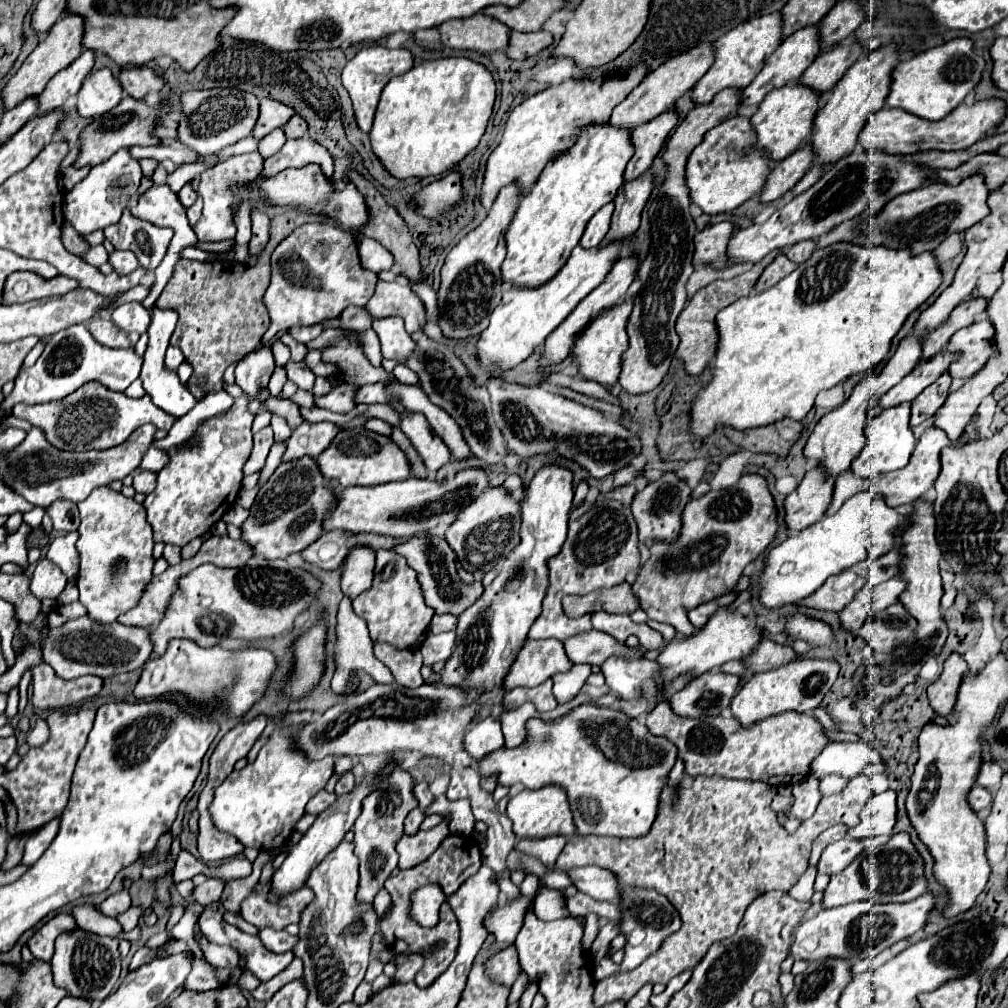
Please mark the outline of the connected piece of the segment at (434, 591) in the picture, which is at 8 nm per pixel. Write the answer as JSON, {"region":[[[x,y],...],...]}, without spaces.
{"region":[[[430,532],[424,534],[414,534],[412,538],[408,538],[406,542],[400,542],[392,548],[396,554],[404,556],[408,560],[408,566],[416,570],[418,580],[424,588],[424,596],[428,600],[428,606],[432,606],[436,610],[436,614],[444,614],[444,612],[452,612],[452,614],[462,614],[472,600],[478,600],[482,594],[482,586],[474,584],[474,586],[466,586],[460,588],[460,576],[458,576],[458,566],[456,566],[456,552],[450,548],[450,544],[446,542],[444,536],[432,536]]]}

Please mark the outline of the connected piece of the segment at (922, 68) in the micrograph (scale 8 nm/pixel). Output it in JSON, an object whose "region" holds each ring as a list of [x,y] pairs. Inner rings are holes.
{"region":[[[952,38],[942,46],[916,54],[912,60],[900,62],[892,72],[892,90],[886,104],[926,120],[942,120],[974,90],[982,78],[984,66],[986,62],[974,52],[970,38]]]}

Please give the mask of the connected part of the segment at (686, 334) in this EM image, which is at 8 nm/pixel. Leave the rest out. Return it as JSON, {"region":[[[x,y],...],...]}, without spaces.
{"region":[[[776,250],[770,252],[766,258],[762,258],[760,262],[754,264],[752,270],[740,274],[740,276],[734,276],[730,280],[716,280],[712,284],[708,284],[706,288],[698,290],[686,304],[686,308],[680,312],[678,320],[676,320],[676,332],[680,336],[680,346],[676,350],[676,356],[684,360],[686,364],[686,372],[688,374],[700,374],[708,362],[716,356],[716,350],[718,350],[718,328],[716,328],[716,314],[720,312],[720,308],[732,304],[734,300],[738,300],[740,296],[748,296],[750,290],[754,288],[756,280],[760,278],[762,270],[776,258]]]}

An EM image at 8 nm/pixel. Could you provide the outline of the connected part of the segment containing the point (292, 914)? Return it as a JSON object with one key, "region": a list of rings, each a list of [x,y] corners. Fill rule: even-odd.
{"region":[[[304,886],[298,892],[292,892],[278,902],[268,902],[264,894],[250,894],[242,902],[242,918],[256,928],[274,928],[282,930],[290,922],[300,922],[302,912],[314,900],[314,892]]]}

